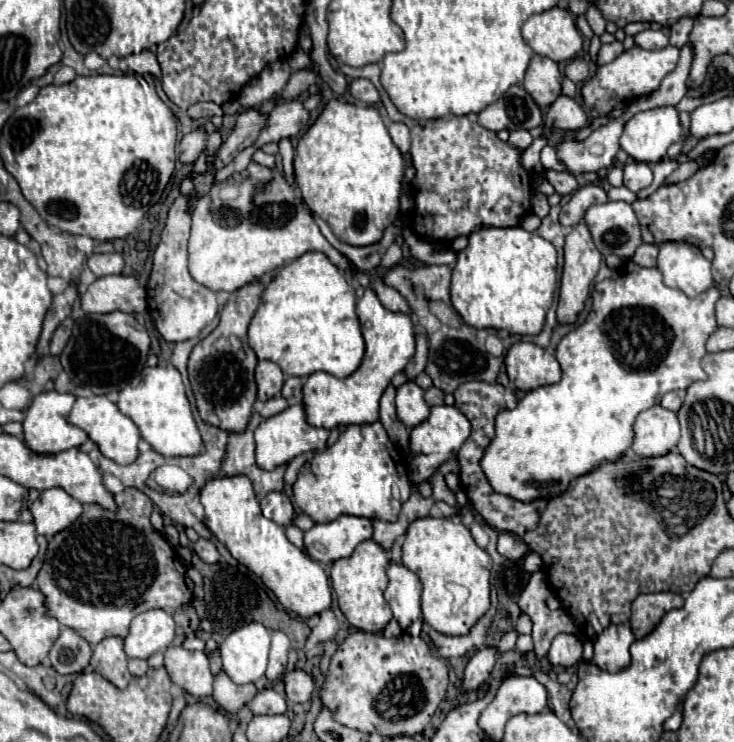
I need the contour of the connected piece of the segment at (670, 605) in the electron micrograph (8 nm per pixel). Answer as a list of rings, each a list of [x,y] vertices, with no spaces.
[[[672,591],[638,595],[632,601],[632,615],[630,615],[630,627],[636,639],[648,635],[658,625],[664,613],[668,613],[670,609],[682,607],[682,605],[684,605],[682,595],[672,593]]]

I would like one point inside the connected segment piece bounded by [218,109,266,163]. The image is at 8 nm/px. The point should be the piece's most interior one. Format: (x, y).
(249, 124)

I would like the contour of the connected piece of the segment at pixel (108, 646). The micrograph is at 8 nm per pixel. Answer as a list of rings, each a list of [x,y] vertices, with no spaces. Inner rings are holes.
[[[120,637],[102,639],[94,647],[94,655],[90,661],[94,671],[98,671],[102,677],[106,677],[110,683],[114,683],[120,689],[128,687],[128,681],[132,677],[126,667],[128,657],[126,657],[122,645],[124,645],[124,641]]]

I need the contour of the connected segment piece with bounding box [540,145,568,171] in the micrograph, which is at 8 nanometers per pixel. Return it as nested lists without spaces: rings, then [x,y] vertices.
[[[546,145],[540,153],[540,161],[542,161],[542,167],[544,169],[554,169],[554,171],[568,171],[566,165],[558,159],[556,155],[556,149],[552,145]]]

